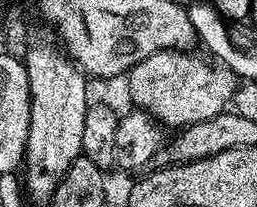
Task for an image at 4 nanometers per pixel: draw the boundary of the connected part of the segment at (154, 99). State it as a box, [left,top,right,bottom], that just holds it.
[128,49,240,127]

